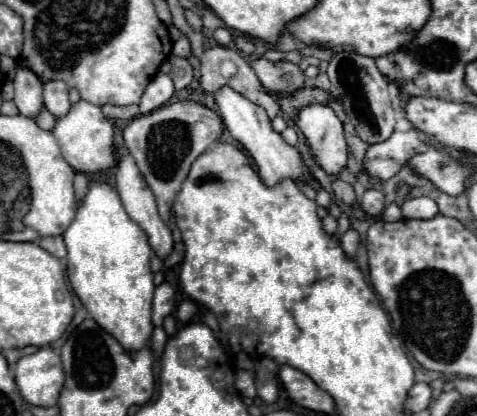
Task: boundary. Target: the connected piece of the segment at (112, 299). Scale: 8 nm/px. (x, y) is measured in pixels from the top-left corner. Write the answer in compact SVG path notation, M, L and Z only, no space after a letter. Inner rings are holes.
M90 180L88 182L88 192L82 198L74 222L68 226L64 232L64 244L68 250L68 278L70 284L76 292L76 296L82 300L86 310L92 314L92 318L106 330L124 344L128 350L140 350L150 342L152 336L152 294L154 294L154 280L152 280L152 270L150 270L150 256L152 248L148 244L148 238L144 230L130 220L126 214L120 196L116 188L112 188L108 182L102 180Z

